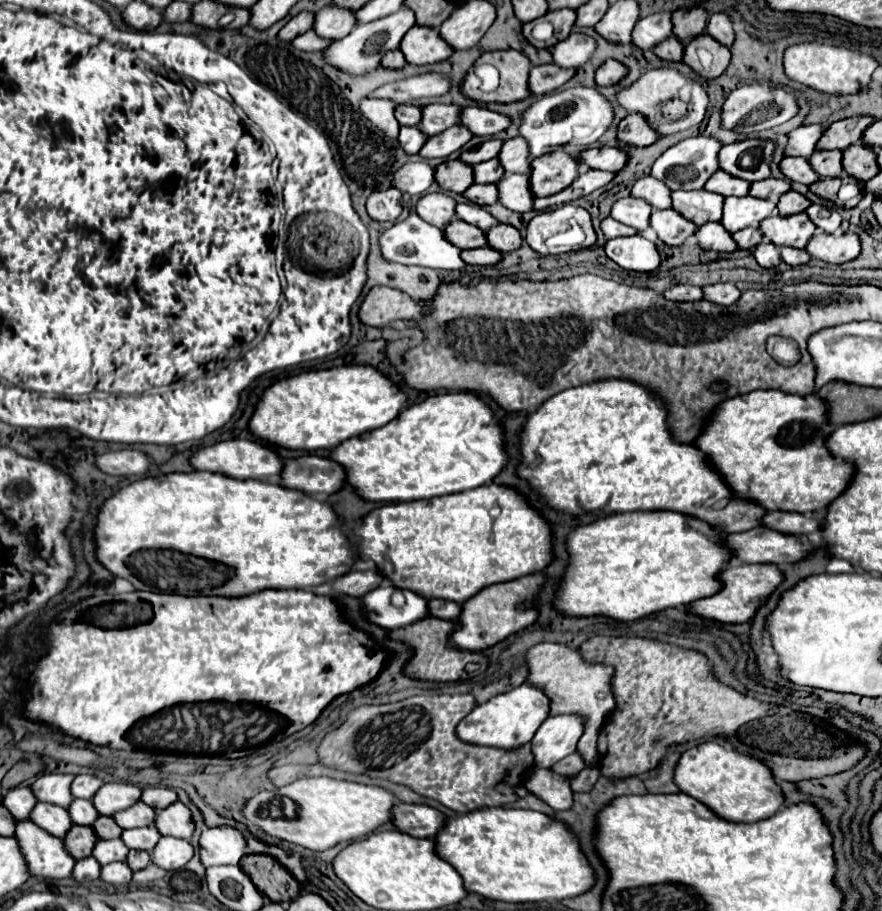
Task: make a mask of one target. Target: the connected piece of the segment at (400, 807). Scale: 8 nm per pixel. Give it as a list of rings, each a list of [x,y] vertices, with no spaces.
[[[397,804],[393,808],[393,824],[415,838],[435,838],[445,826],[445,814],[427,804]]]

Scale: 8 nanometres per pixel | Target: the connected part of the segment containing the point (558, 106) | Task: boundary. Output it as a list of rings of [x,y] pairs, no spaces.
[[[575,86],[567,90],[557,90],[535,100],[523,114],[523,124],[519,128],[521,136],[529,142],[531,160],[557,150],[559,146],[587,146],[597,142],[615,118],[611,102],[597,90],[589,86]]]

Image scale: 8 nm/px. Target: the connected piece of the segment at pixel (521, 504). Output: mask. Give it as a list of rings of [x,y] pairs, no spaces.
[[[487,484],[449,496],[435,496],[429,500],[385,504],[363,518],[363,526],[357,530],[357,536],[361,536],[359,558],[373,560],[395,588],[411,590],[427,600],[443,598],[459,604],[489,584],[501,584],[541,572],[555,560],[553,534],[547,518],[515,488],[497,484]]]

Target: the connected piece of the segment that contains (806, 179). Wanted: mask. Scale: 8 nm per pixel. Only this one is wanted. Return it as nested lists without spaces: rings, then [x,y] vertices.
[[[787,156],[781,160],[781,170],[789,180],[795,180],[795,182],[801,182],[807,186],[811,186],[819,178],[817,172],[813,172],[813,168],[809,168],[809,160],[805,160],[805,158]]]

